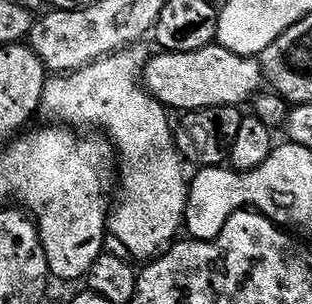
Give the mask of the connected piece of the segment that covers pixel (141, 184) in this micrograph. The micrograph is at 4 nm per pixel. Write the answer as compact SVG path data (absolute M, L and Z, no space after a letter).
M102 60L90 64L69 75L50 75L45 82L44 96L40 104L42 111L52 112L61 118L62 123L79 126L103 126L111 132L111 142L117 156L117 176L123 181L119 188L123 193L119 196L119 205L110 209L107 217L106 231L115 235L115 240L124 248L132 261L150 262L160 255L180 235L185 224L187 206L189 203L189 187L183 177L184 161L175 148L173 126L168 111L157 102L150 102L144 106L142 112L138 107L139 98L133 94L133 84L128 76L117 66L109 65L108 61Z

